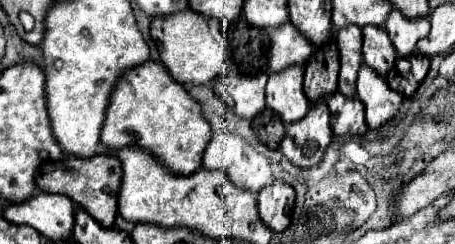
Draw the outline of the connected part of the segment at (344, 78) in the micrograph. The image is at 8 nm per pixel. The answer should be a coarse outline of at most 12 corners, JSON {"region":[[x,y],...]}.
{"region":[[356,24],[336,34],[340,52],[338,92],[356,96],[362,32]]}

